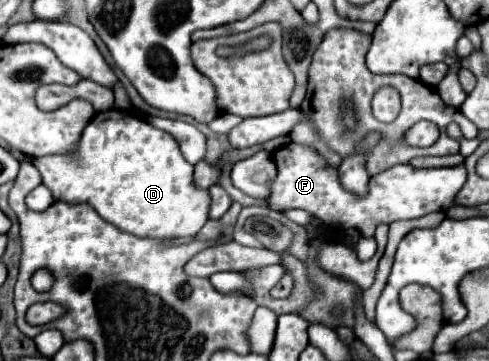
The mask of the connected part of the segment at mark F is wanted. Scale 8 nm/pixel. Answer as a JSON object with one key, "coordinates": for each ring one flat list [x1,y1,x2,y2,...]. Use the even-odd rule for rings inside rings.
{"coordinates":[[287,144,271,154,279,174,271,188,271,198,267,200,269,208,281,212,287,208,301,208,309,214,323,220,323,224,335,224,345,228,359,228,363,236,373,236,375,226,391,224,395,220,419,218,429,212,445,212,455,202,455,194,467,182,465,164,449,168,413,168,409,164,399,164,389,168,369,180,369,194,359,198,351,192,345,192,339,184,337,170,327,166,325,160,311,148,299,144]]}

